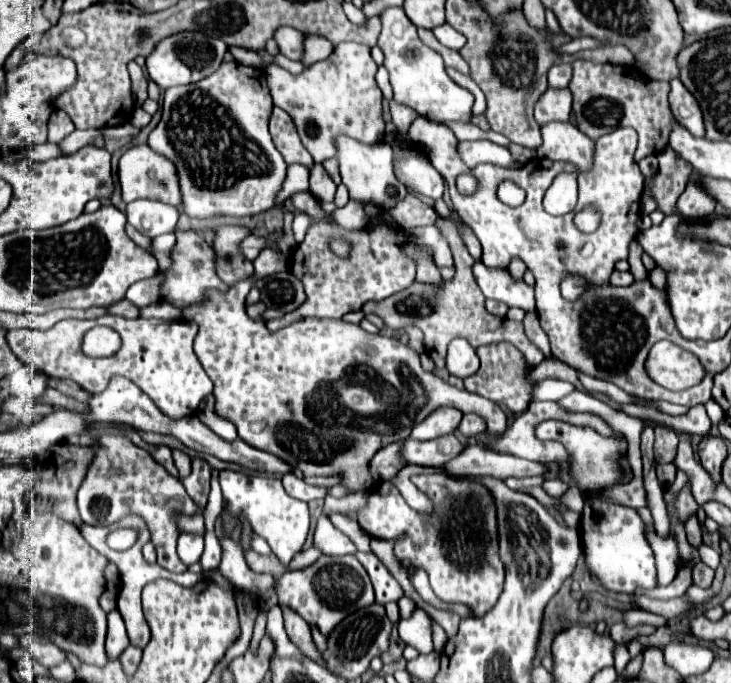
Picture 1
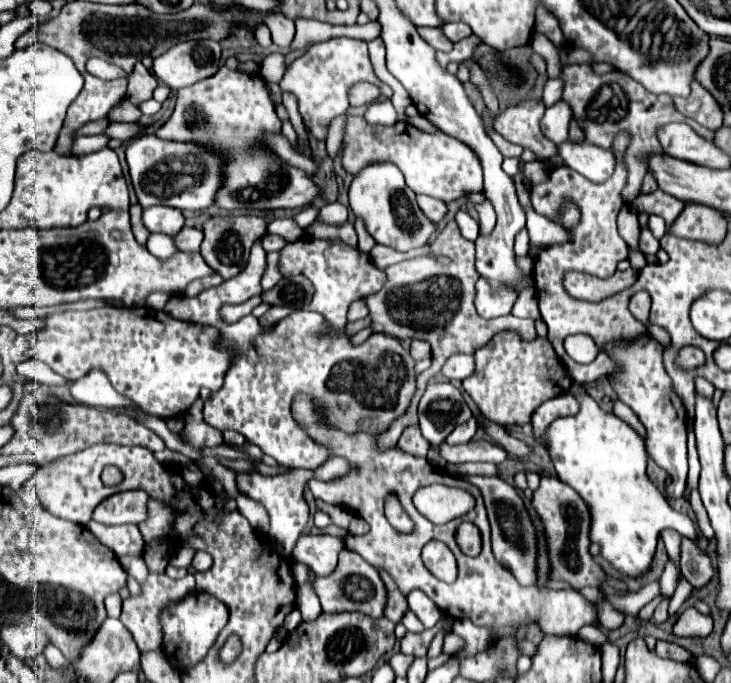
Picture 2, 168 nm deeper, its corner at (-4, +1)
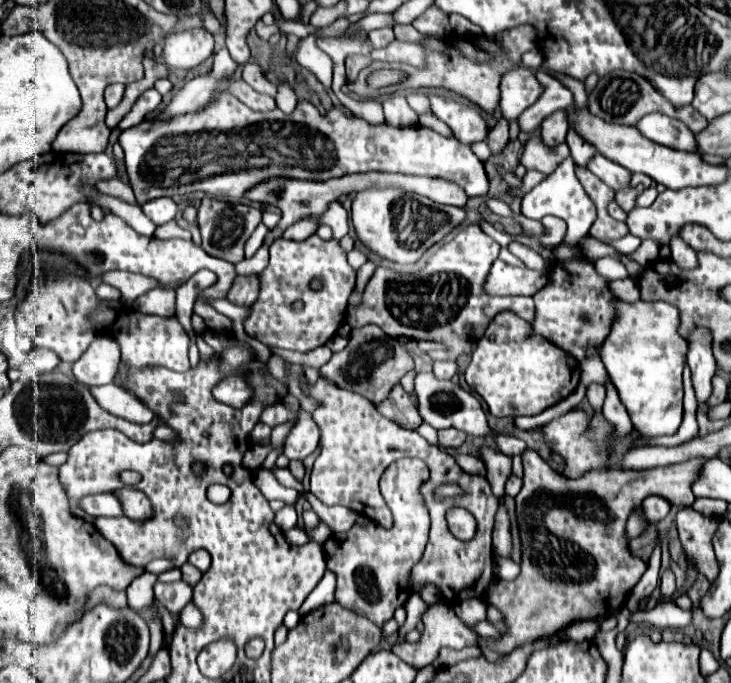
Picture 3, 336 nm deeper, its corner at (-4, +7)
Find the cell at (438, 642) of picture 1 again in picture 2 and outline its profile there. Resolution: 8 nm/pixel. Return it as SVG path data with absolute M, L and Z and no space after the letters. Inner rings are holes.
M412 591L408 595L408 607L416 613L426 629L434 627L442 615L442 611L436 606L436 603L422 591Z

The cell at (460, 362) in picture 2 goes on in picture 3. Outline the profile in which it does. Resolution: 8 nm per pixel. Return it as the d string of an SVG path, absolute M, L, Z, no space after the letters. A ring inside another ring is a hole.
M436 361L434 363L434 375L438 379L452 379L456 373L456 361Z

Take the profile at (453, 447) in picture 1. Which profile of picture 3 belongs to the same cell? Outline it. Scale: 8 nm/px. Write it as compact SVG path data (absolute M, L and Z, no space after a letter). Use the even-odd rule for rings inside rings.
M498 435L496 437L496 447L498 447L498 451L502 451L502 453L506 453L506 455L520 455L528 445L526 445L526 441L522 441L522 439L518 439L518 437L512 437L512 435Z

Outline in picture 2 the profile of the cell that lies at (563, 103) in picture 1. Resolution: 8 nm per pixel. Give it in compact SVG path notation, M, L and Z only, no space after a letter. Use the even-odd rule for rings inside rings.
M558 101L556 105L548 107L544 113L544 117L540 121L542 133L554 143L562 143L568 139L570 119L572 119L572 109L568 107L568 103Z

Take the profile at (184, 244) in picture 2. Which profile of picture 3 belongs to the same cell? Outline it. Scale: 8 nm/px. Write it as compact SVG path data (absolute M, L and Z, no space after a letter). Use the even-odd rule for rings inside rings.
M168 221L168 223L160 225L160 227L156 227L154 237L158 237L158 239L184 237L184 239L188 239L188 237L192 237L192 235L190 235L190 231L186 231L186 229L182 229L182 227L178 227L178 225L176 225L176 221Z

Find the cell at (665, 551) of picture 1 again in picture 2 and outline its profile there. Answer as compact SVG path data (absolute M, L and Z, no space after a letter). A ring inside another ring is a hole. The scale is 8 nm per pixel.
M652 581L650 585L646 585L644 589L636 591L636 593L628 593L624 597L620 595L612 595L612 597L606 597L616 609L620 609L622 613L638 613L646 603L650 603L654 597L660 595L660 581Z

